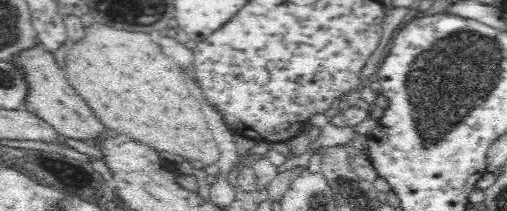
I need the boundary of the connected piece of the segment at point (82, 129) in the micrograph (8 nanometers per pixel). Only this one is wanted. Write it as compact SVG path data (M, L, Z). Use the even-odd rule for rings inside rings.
M37 45L35 49L21 53L16 59L20 65L26 66L31 82L31 95L27 97L25 109L51 124L57 132L67 138L83 141L89 145L99 145L101 141L111 137L111 130L97 119L97 115L87 107L87 103L79 99L79 95L75 95L75 91L69 87L51 53L45 51L41 45Z

